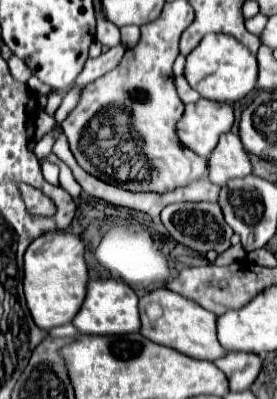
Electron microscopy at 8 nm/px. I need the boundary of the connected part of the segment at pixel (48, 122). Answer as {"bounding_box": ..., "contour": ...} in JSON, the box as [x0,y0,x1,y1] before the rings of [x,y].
{"bounding_box":[36,111,56,139],"contour":[[[40,111],[38,119],[36,119],[36,139],[40,139],[42,135],[46,135],[48,131],[52,131],[54,127],[56,127],[54,117],[50,117],[50,115],[46,115],[44,111]]]}

